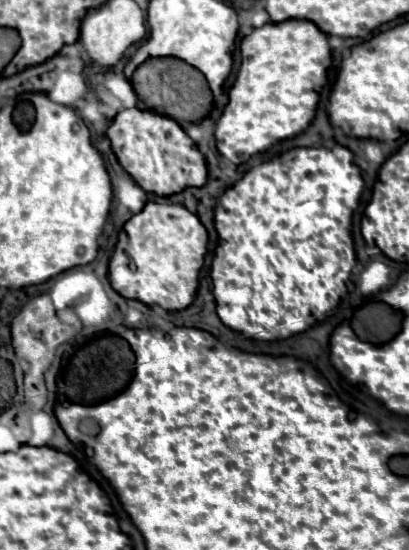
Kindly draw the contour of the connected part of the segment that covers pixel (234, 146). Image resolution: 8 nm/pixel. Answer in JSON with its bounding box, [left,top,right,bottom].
[216,21,332,163]

